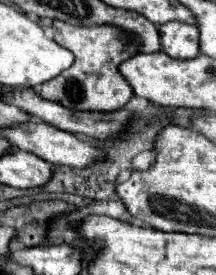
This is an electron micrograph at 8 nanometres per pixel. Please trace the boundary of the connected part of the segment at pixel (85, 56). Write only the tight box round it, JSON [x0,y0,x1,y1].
[38,20,140,112]

